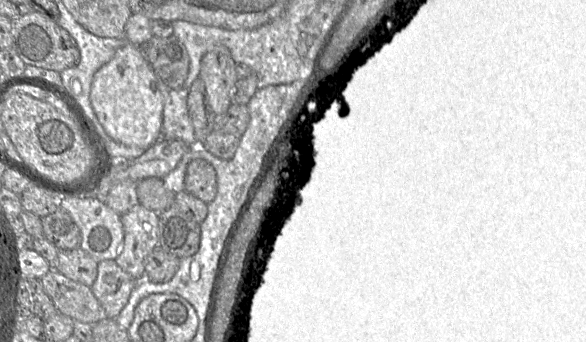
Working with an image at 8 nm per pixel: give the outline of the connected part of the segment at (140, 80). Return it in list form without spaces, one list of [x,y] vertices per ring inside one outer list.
[[[126,43],[117,49],[109,62],[96,71],[91,82],[89,99],[104,131],[116,142],[147,149],[162,137],[163,96],[158,88],[158,77],[138,46]]]

